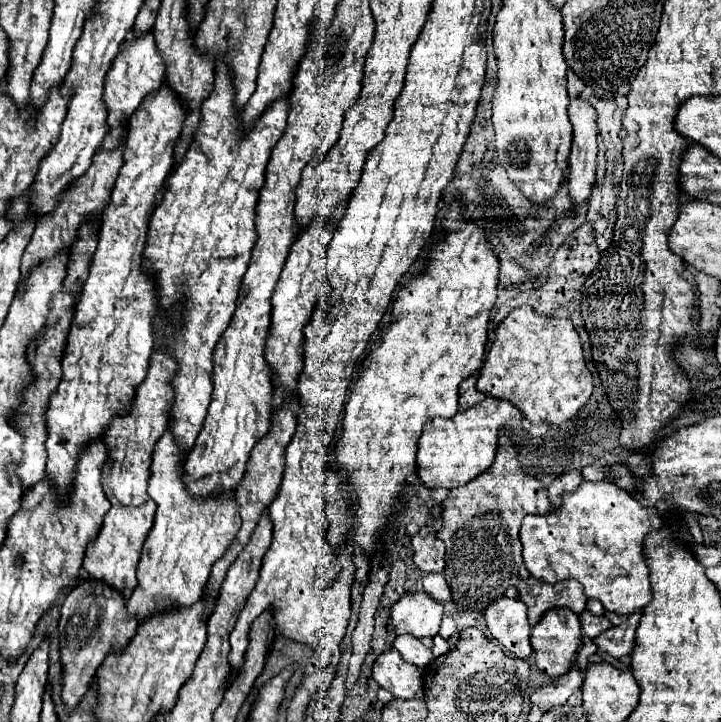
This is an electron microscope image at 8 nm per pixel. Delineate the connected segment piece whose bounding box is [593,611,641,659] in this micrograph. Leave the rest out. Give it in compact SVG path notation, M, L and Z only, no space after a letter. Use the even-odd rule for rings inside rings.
M637 611L635 615L629 615L629 619L625 623L611 627L611 629L603 631L601 635L597 635L593 641L599 647L599 651L605 651L615 659L629 655L633 649L633 643L635 643L635 629L637 629L639 617L641 617L641 613Z

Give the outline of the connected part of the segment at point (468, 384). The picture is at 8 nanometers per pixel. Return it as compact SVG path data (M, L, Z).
M471 375L471 377L467 377L467 379L459 385L459 409L461 409L461 411L463 411L463 409L469 409L469 407L473 407L473 405L477 405L479 401L485 399L485 395L483 395L481 391L477 391L475 381L477 381L477 377Z

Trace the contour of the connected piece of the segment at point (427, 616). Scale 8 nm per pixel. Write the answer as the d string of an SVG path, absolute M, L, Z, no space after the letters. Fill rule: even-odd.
M405 595L391 607L391 623L395 625L395 633L409 633L417 639L435 637L437 635L437 601L429 595L417 595L411 601L409 613L405 607Z

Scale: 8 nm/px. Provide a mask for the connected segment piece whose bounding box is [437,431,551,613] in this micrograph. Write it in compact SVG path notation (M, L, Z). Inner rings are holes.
M505 431L499 433L499 451L495 457L495 463L469 481L463 487L453 489L447 499L443 501L443 527L437 533L437 539L445 543L445 581L451 589L453 603L459 613L465 611L481 611L491 605L491 601L497 601L499 597L505 597L505 577L513 577L519 573L521 561L521 541L519 541L519 527L525 515L547 515L551 511L551 503L547 499L547 489L533 477L527 477L527 473L521 469L517 461L517 447L511 445L511 439Z

